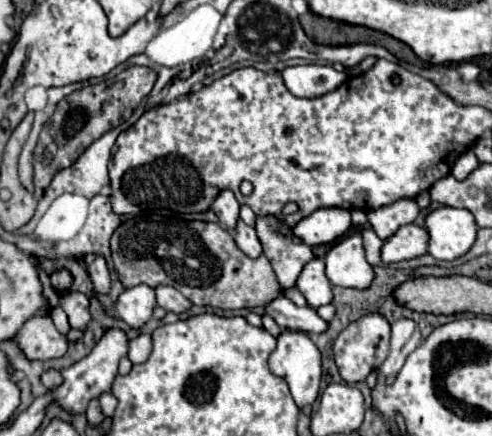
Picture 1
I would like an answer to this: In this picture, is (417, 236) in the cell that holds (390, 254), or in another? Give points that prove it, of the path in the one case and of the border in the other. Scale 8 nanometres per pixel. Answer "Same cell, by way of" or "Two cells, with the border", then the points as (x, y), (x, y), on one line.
Same cell, by way of (406, 252)

